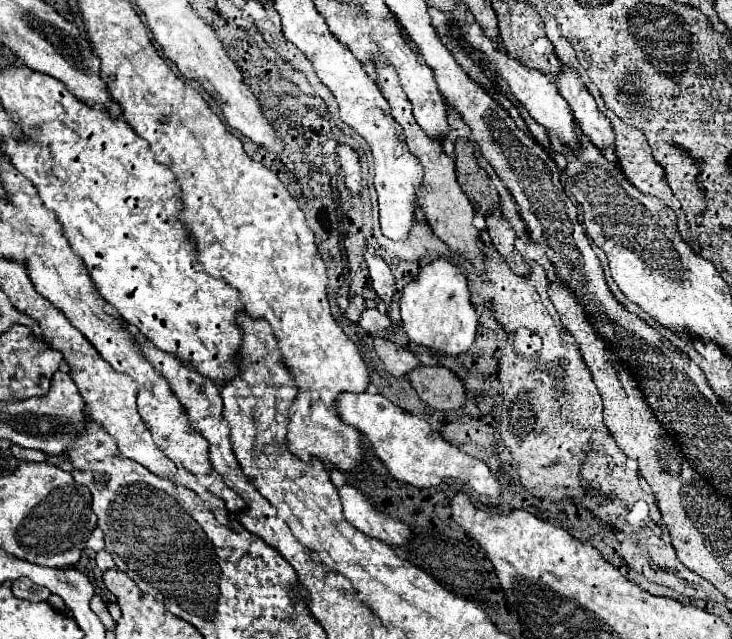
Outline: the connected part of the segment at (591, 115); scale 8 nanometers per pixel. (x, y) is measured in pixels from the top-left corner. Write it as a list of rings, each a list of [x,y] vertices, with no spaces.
[[[567,66],[555,80],[561,96],[569,102],[573,116],[585,136],[603,152],[603,156],[613,154],[613,126],[607,116],[603,116],[593,100],[593,96],[583,86],[581,78]]]

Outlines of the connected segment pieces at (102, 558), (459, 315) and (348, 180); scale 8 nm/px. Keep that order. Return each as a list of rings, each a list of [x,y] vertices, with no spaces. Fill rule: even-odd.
[[[107,550],[97,552],[95,560],[97,560],[97,566],[99,566],[101,572],[107,572],[107,570],[113,570],[115,568],[115,562],[113,562],[113,558],[111,558],[111,554]]]
[[[445,258],[421,268],[417,278],[405,286],[399,304],[403,330],[411,342],[445,356],[457,356],[471,348],[477,330],[477,314],[469,300],[465,276]]]
[[[337,146],[337,160],[341,170],[345,172],[345,184],[347,190],[357,196],[361,188],[361,166],[359,166],[359,156],[355,150],[349,146]]]

